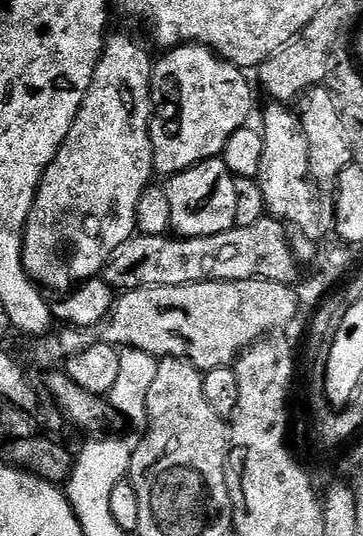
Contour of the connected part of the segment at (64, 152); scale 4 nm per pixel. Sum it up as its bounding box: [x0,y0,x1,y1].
[22,32,156,295]

